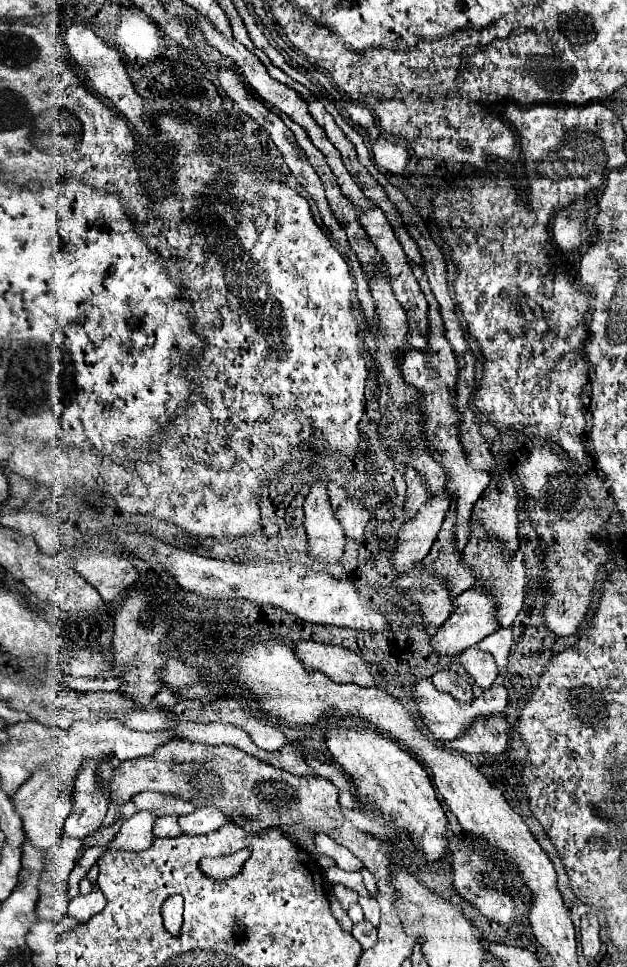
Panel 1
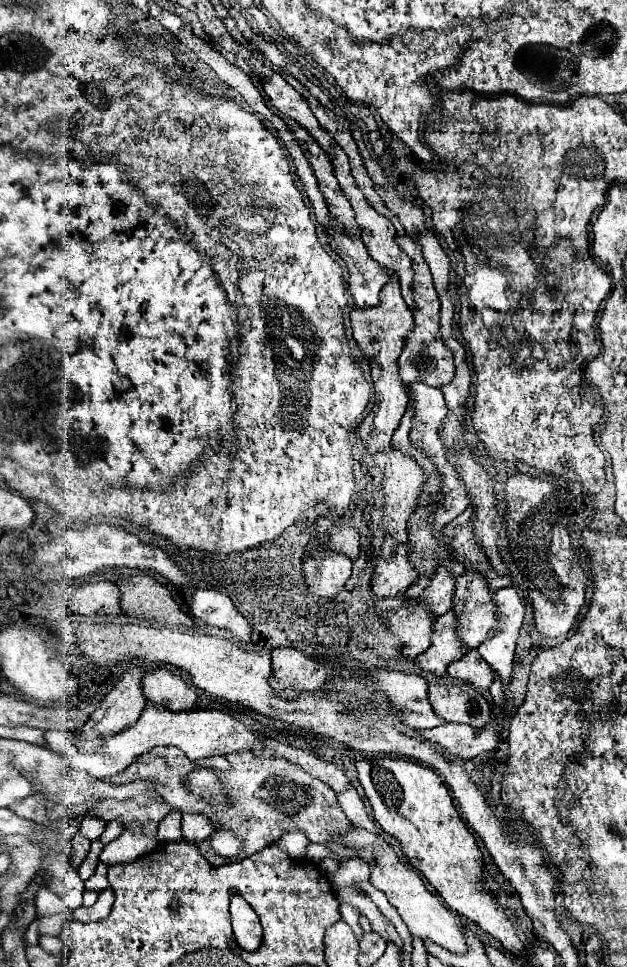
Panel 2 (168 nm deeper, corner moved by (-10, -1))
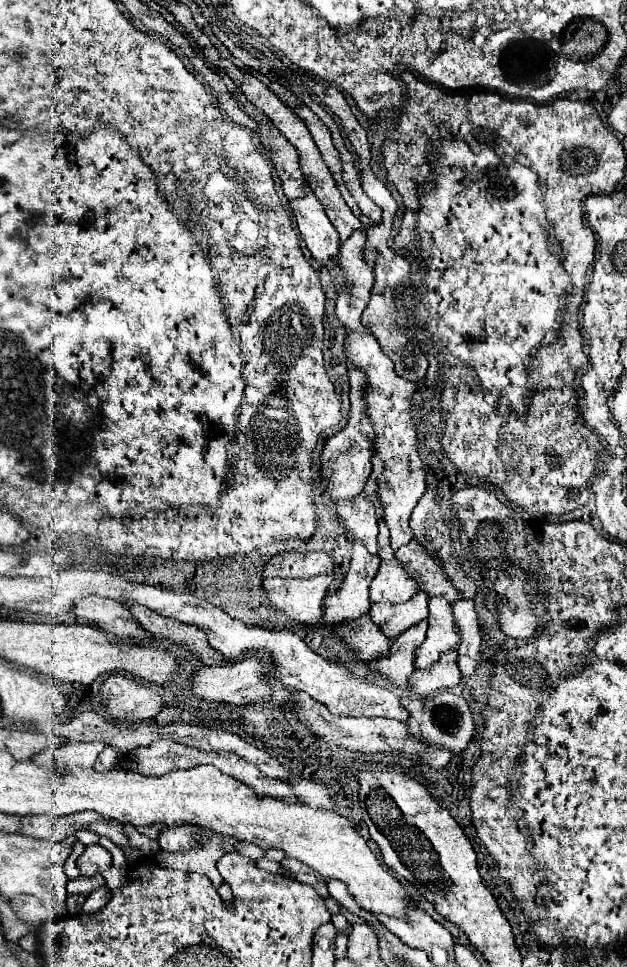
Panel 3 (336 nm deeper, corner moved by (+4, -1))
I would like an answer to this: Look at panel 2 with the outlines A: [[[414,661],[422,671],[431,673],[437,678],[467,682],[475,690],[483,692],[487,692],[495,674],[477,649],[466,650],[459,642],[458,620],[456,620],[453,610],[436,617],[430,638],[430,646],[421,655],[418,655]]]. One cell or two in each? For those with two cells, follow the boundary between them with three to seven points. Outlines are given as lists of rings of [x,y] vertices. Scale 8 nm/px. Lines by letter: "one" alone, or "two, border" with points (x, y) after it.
A: two, border (466, 650), (460, 658), (454, 660), (446, 668), (445, 677)

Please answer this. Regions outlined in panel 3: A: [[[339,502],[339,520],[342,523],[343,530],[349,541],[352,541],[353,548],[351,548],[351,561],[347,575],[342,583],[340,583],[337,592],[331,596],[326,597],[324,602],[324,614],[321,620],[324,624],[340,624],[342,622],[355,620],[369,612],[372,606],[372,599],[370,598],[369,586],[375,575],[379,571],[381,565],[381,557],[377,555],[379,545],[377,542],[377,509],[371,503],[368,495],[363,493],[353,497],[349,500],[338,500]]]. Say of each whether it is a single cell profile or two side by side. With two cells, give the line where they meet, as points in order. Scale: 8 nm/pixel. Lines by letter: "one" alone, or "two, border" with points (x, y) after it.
A: two, border (354, 544), (360, 542), (367, 549), (376, 553)

